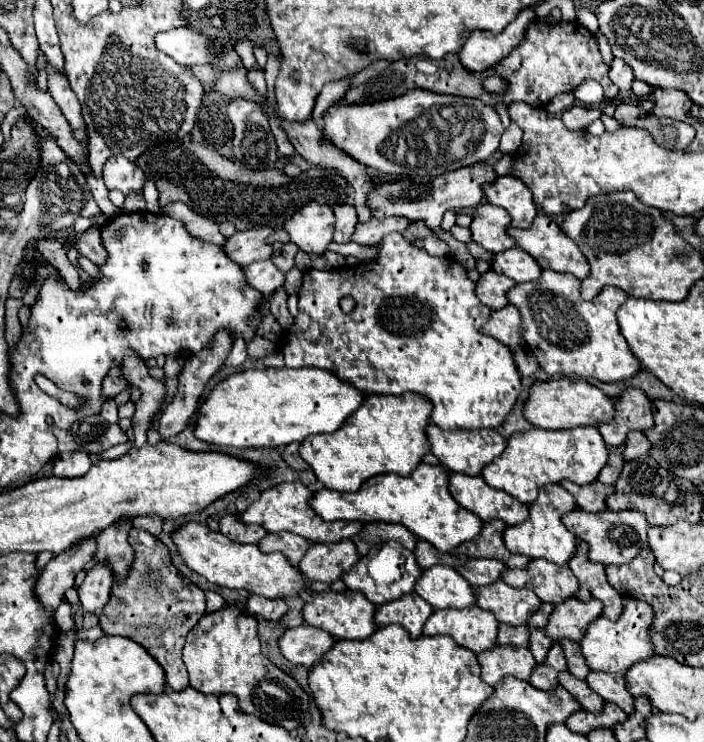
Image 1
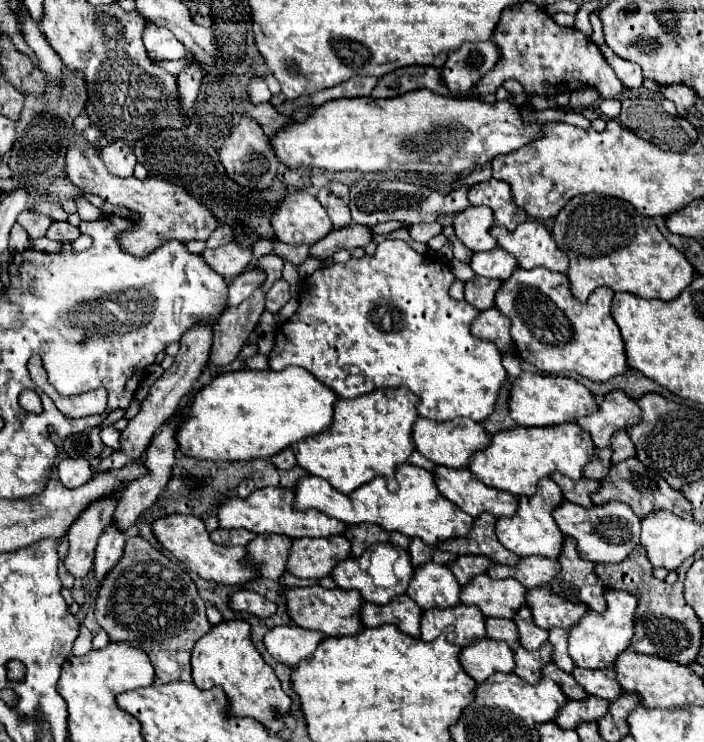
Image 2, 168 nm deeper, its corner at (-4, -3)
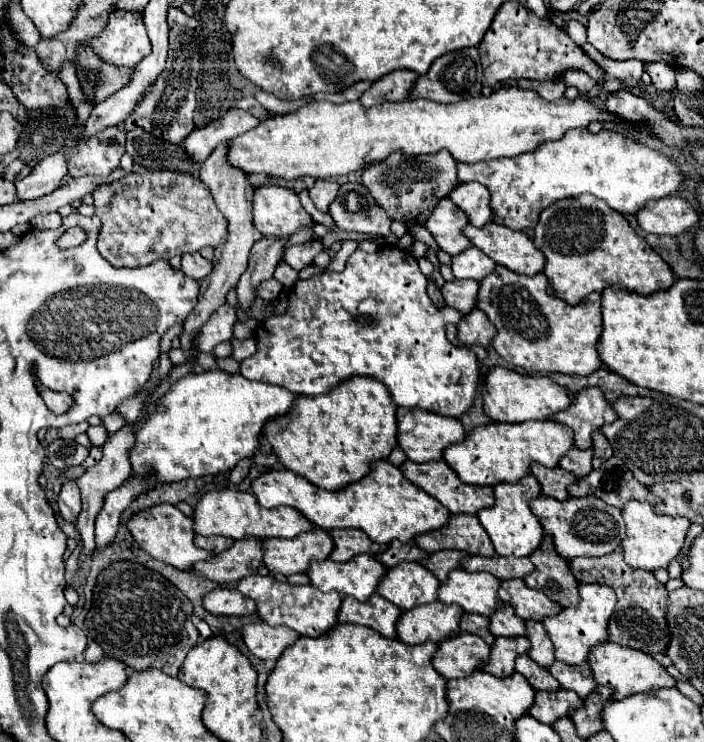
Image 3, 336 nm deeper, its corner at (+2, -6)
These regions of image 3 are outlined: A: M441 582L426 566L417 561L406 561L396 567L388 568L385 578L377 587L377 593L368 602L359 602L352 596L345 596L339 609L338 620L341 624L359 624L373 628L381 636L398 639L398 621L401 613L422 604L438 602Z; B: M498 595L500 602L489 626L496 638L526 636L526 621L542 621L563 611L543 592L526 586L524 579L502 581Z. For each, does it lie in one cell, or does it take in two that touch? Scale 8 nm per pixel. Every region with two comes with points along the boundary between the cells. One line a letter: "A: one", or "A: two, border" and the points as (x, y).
A: two, border (377, 593), (397, 605), (403, 611)
B: two, border (500, 601), (507, 602), (516, 614), (525, 621)

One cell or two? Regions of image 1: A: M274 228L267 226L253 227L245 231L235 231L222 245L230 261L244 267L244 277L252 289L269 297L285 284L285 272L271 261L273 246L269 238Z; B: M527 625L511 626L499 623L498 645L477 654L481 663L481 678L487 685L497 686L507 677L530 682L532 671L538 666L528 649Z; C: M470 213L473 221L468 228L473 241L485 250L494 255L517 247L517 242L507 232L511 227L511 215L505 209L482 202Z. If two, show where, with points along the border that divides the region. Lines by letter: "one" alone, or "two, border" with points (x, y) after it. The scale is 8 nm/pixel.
A: two, border (270, 259), (253, 261), (244, 267)
B: two, border (498, 645), (513, 645), (527, 647)
C: one

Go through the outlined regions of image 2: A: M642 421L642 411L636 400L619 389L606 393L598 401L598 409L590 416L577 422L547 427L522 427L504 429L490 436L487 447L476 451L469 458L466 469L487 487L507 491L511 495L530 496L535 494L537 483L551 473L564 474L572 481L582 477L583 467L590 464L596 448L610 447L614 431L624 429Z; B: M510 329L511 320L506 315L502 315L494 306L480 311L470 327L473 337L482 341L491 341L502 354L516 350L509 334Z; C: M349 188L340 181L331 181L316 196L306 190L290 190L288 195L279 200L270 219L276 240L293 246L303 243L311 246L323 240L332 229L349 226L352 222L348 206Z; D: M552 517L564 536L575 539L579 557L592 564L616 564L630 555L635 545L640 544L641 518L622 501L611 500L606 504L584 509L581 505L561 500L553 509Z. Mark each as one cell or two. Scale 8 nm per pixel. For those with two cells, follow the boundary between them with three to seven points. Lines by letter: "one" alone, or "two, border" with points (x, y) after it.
A: two, border (575, 422), (590, 436), (596, 447)
B: one
C: two, border (316, 195), (318, 202), (326, 211), (334, 228)
D: one

